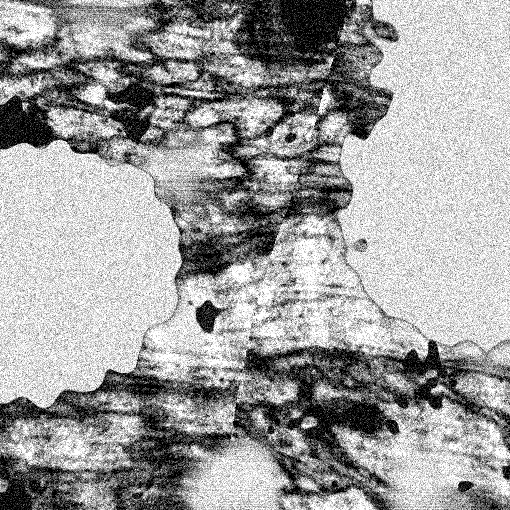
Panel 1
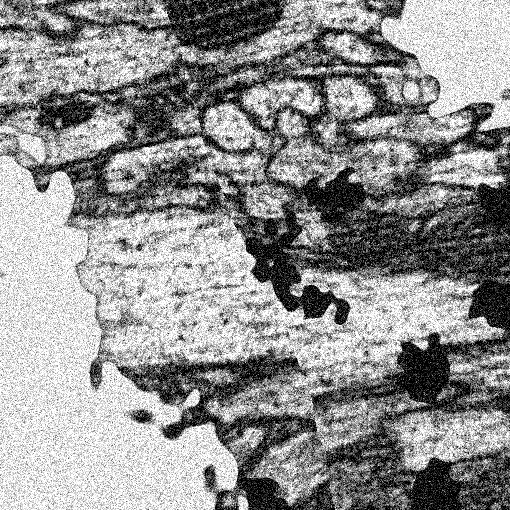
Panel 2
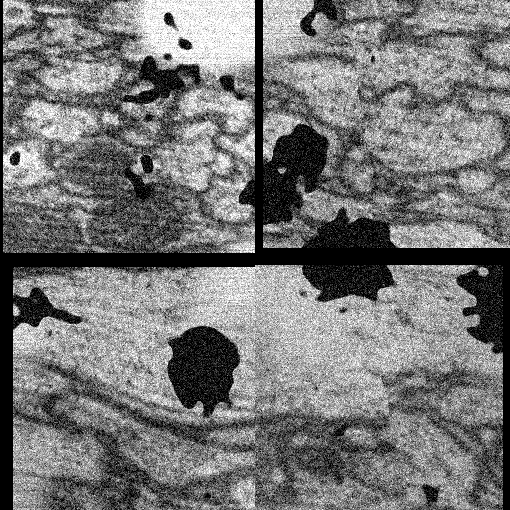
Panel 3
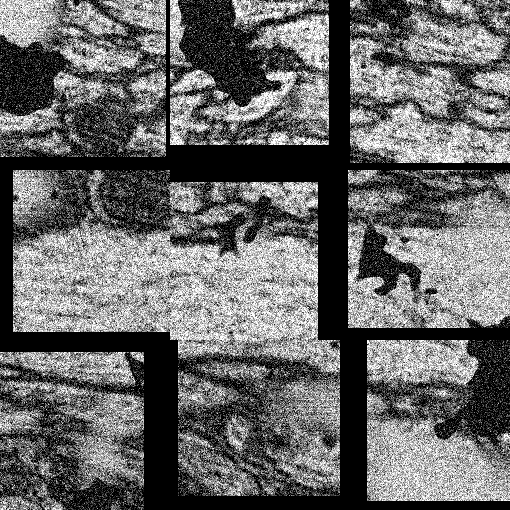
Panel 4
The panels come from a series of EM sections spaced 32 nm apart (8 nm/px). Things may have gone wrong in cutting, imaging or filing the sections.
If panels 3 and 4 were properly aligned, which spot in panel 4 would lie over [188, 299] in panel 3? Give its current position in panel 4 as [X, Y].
[170, 282]

